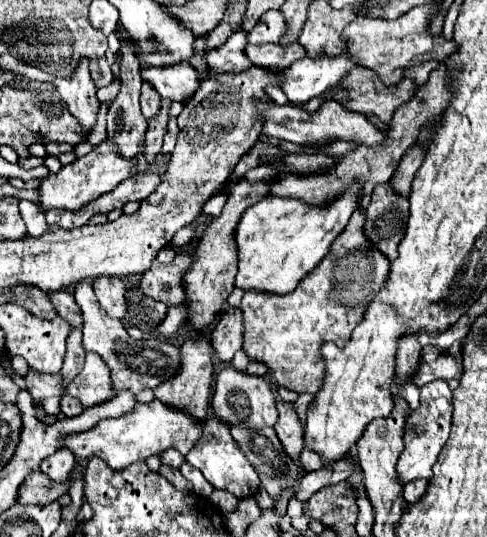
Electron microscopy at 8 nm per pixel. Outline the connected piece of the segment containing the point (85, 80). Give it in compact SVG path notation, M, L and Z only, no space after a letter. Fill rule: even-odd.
M88 58L80 60L74 74L68 78L56 78L56 76L44 74L44 72L40 72L40 76L38 76L38 80L46 80L46 82L54 84L54 88L60 92L60 96L68 104L68 110L78 118L78 122L82 124L82 130L86 134L92 130L92 126L96 122L96 112L98 112L98 104L100 104L96 98L96 88L94 88L94 80L90 76L88 64L90 64Z

